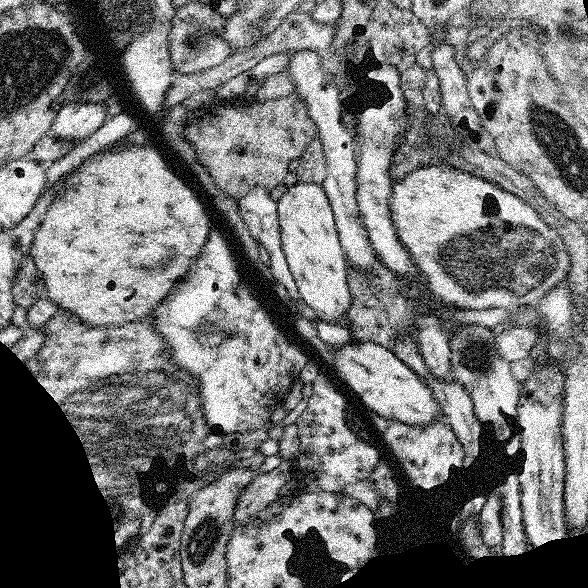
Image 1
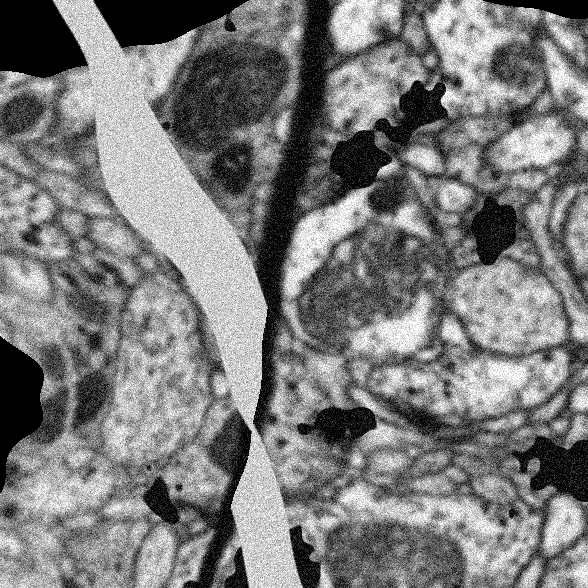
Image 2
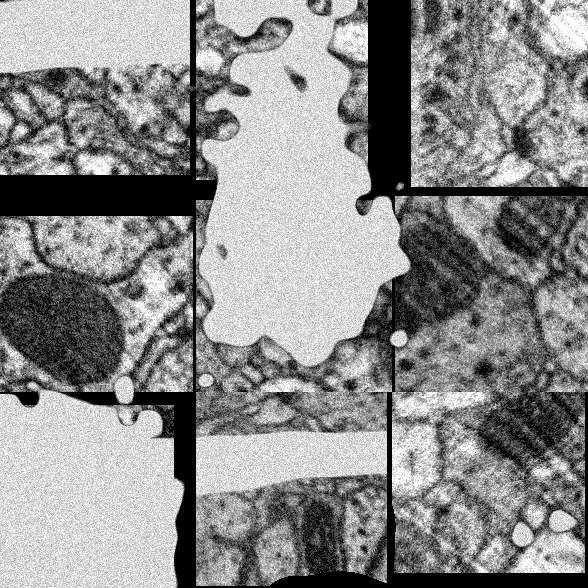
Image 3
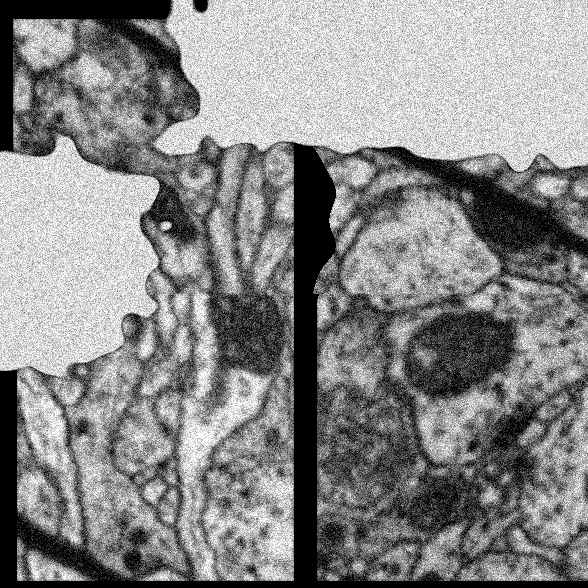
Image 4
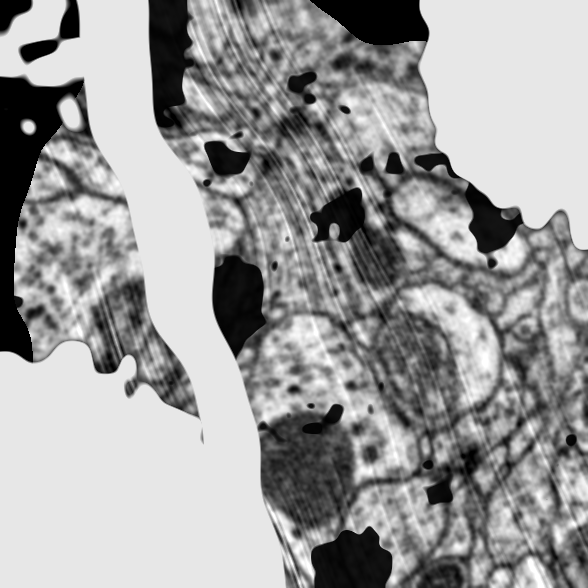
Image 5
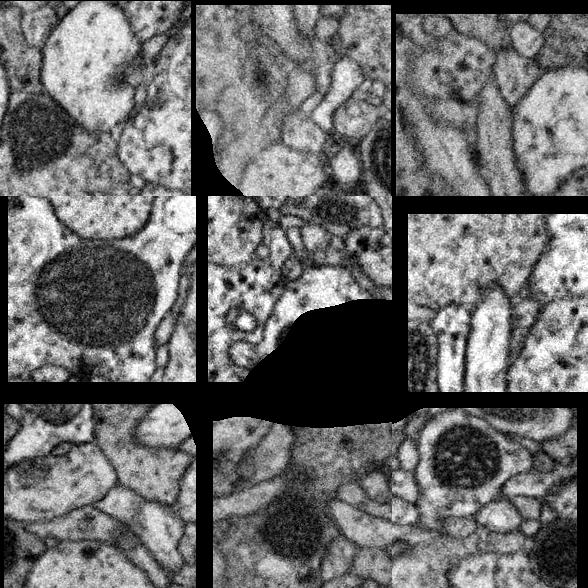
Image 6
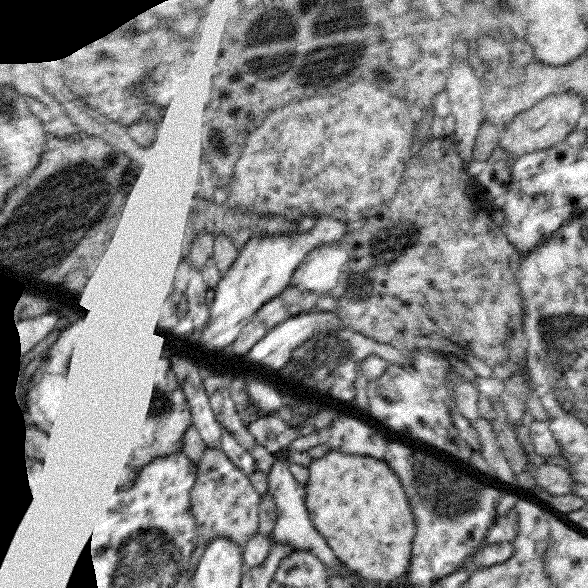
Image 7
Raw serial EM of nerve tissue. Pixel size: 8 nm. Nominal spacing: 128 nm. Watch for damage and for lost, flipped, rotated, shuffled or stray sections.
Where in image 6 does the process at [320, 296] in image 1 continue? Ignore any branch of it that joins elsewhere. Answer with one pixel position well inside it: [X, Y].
[93, 65]

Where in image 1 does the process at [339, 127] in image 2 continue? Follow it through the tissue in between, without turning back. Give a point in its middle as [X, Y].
[197, 49]

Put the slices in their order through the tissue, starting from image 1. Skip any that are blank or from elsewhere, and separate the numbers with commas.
1, 4, 6, 3, 5, 7, 2

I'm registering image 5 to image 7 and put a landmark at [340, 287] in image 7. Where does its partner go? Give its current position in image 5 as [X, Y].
[392, 269]

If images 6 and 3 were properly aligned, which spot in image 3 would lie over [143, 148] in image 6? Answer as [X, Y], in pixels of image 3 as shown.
[559, 318]

